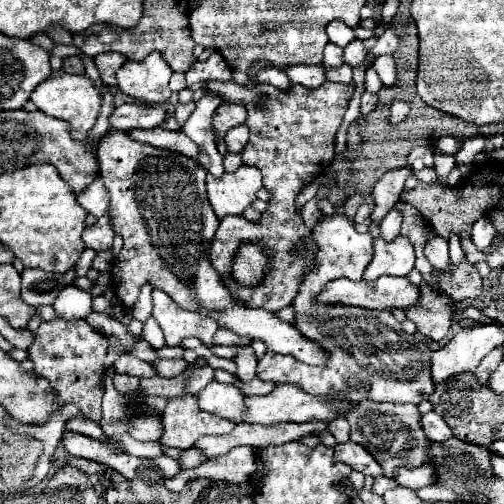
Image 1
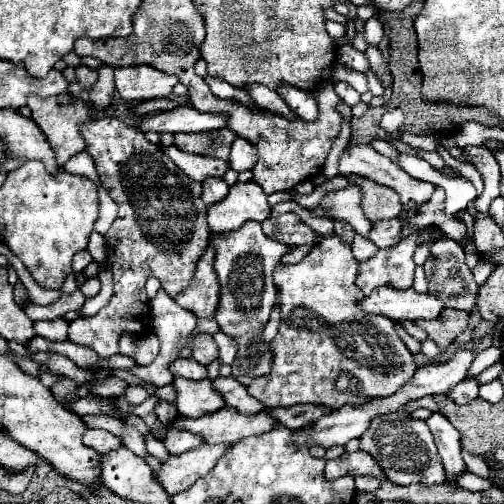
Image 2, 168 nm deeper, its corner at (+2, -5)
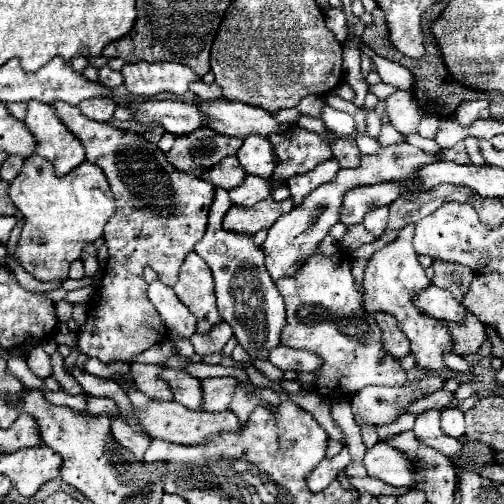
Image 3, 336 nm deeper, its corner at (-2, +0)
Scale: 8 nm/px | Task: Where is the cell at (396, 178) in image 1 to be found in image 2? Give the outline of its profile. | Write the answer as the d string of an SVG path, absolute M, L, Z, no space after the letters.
M348 185L346 189L328 193L320 205L312 211L316 217L330 217L336 221L346 221L357 234L367 237L371 231L372 224L367 224L367 218L361 214L362 191L358 185Z

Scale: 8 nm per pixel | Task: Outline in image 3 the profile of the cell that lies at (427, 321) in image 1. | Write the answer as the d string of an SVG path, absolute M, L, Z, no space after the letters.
M466 312L464 322L446 322L446 326L452 336L452 352L460 356L476 352L486 338L484 324L472 312Z

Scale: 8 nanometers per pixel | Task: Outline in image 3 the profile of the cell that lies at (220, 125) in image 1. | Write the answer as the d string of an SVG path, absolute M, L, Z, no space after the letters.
M198 128L188 136L176 136L172 150L168 152L168 160L174 168L200 176L204 168L214 166L226 156L234 156L242 140L236 136L224 136L210 128Z

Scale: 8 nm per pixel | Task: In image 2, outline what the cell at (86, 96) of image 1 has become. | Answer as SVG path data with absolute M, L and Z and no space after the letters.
M28 97L28 107L32 109L32 121L42 129L46 141L56 153L56 163L64 163L76 153L84 151L84 139L80 137L78 125L92 119L92 109L82 99L74 97L70 105L56 105L56 99Z

